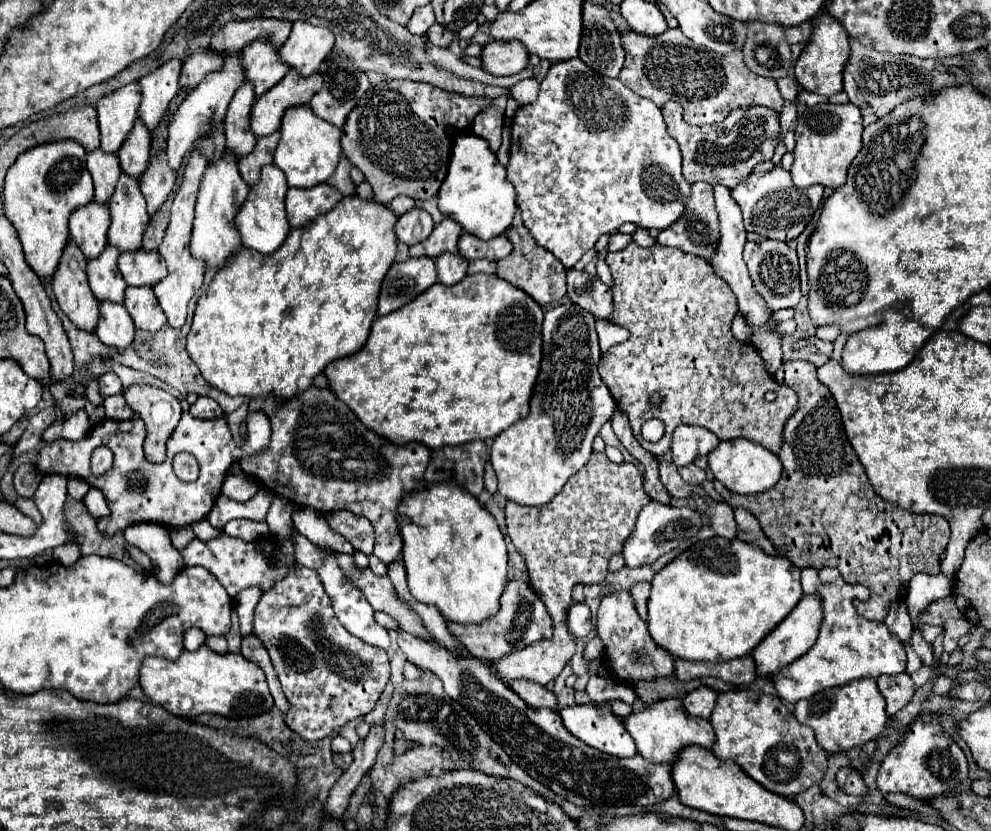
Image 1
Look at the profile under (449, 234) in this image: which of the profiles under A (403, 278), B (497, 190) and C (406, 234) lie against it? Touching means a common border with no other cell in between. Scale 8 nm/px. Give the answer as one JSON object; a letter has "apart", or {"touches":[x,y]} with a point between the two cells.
{"A":{"touches":[421,256]},"B":{"touches":[455,221]},"C":{"touches":[424,239]}}

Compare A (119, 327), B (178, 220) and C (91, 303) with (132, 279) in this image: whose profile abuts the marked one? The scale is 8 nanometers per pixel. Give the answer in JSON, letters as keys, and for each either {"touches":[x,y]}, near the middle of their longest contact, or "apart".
{"A":"apart","B":{"touches":[165,265]},"C":"apart"}

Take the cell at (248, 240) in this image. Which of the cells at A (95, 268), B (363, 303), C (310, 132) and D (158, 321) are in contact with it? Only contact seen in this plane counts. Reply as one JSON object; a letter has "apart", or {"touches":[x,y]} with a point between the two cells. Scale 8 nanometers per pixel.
{"A":"apart","B":{"touches":[272,251]},"C":{"touches":[282,172]},"D":"apart"}

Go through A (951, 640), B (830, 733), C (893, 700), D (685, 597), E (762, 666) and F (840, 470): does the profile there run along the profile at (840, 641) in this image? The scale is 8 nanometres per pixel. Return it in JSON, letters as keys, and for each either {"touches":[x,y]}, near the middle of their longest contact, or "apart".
{"A":"apart","B":{"touches":[835,687]},"C":{"touches":[890,675]},"D":{"touches":[800,583]},"E":{"touches":[814,639]},"F":{"touches":[863,615]}}

